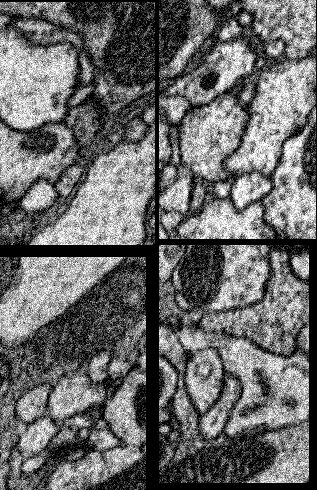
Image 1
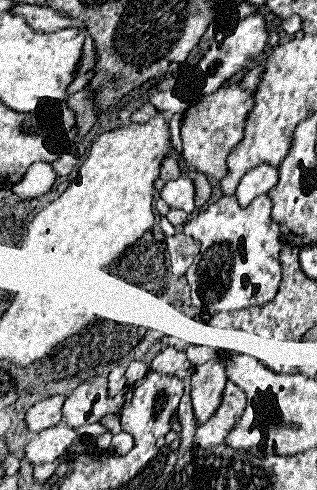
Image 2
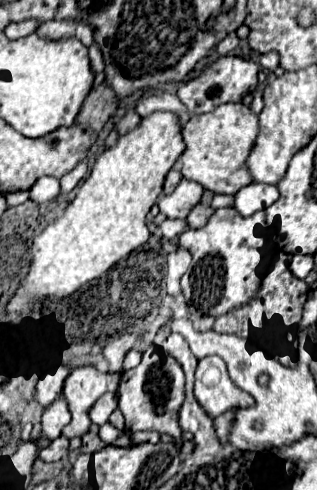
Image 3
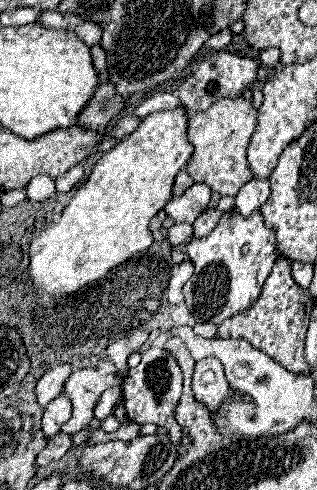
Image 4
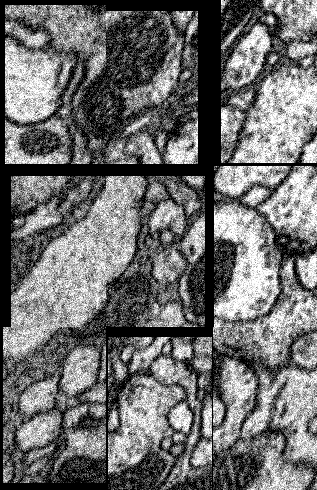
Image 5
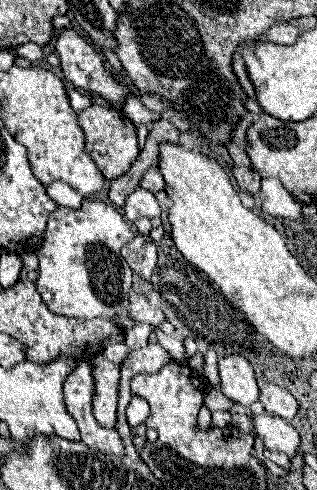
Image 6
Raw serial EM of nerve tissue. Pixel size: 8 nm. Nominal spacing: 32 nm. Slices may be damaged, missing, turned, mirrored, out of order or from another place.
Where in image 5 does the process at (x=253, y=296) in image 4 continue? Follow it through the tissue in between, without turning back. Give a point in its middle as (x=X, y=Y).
(x=235, y=275)

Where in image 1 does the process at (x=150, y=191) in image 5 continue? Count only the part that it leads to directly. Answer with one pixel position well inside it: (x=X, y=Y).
(x=169, y=175)

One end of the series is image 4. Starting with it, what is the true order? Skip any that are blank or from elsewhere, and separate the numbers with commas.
4, 3, 1, 2, 6, 5

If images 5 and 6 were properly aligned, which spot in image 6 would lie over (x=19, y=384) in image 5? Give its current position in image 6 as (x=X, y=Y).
(x=300, y=391)

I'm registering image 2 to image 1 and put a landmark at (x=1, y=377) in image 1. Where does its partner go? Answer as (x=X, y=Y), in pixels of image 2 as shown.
(x=13, y=386)

